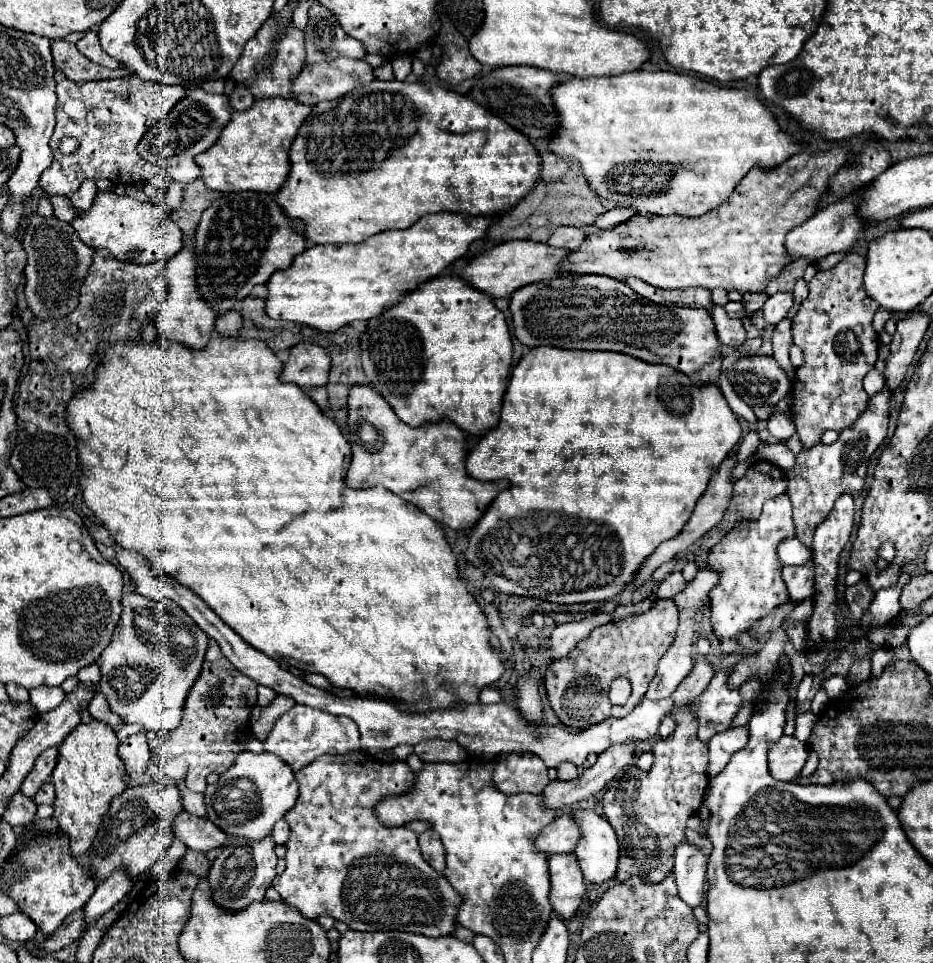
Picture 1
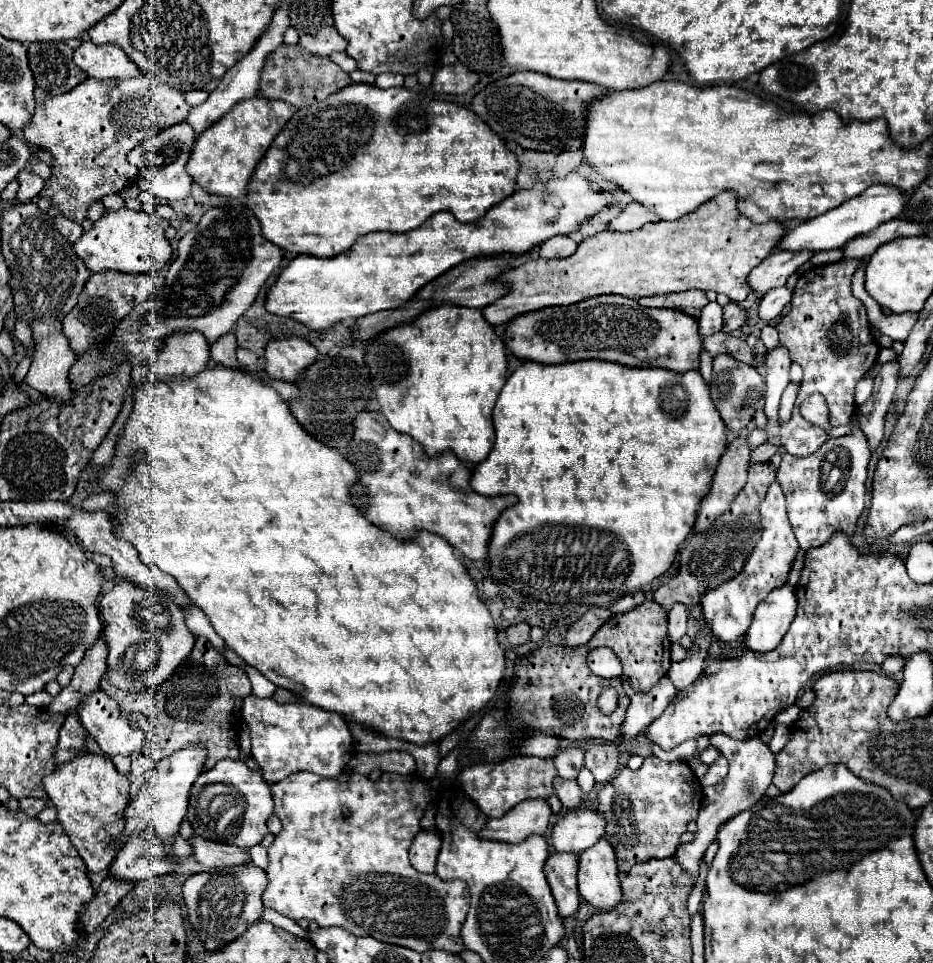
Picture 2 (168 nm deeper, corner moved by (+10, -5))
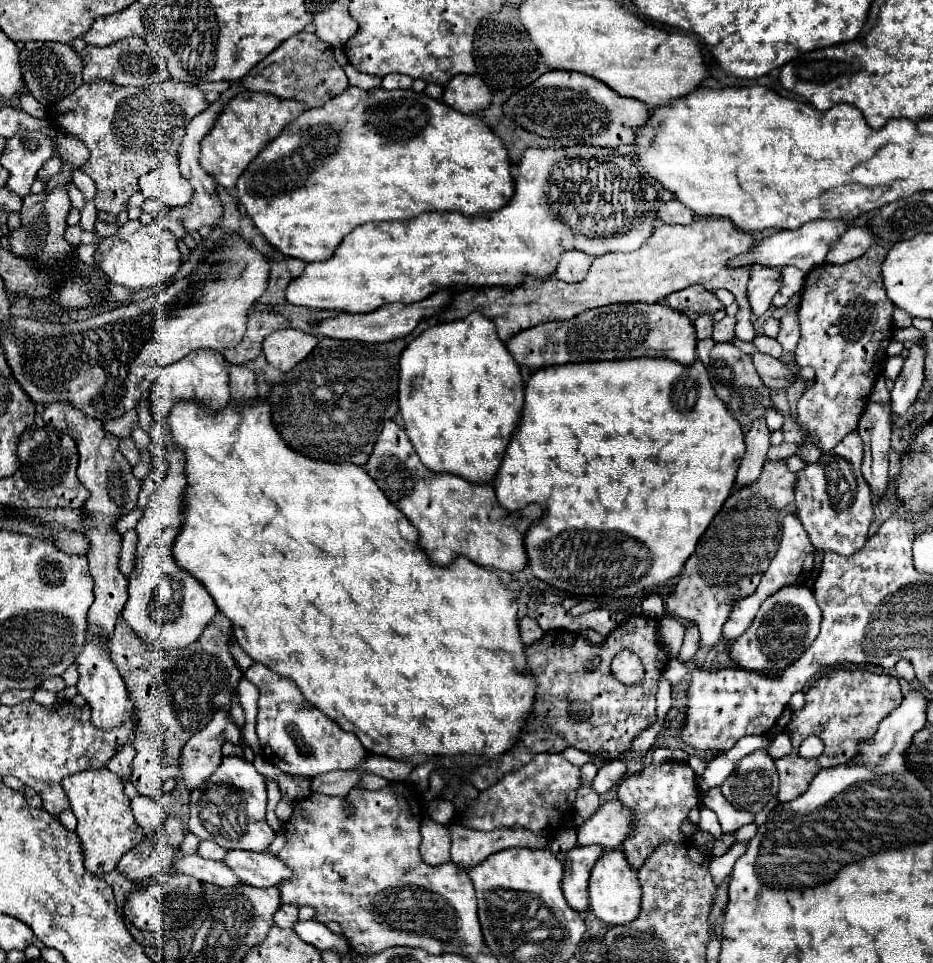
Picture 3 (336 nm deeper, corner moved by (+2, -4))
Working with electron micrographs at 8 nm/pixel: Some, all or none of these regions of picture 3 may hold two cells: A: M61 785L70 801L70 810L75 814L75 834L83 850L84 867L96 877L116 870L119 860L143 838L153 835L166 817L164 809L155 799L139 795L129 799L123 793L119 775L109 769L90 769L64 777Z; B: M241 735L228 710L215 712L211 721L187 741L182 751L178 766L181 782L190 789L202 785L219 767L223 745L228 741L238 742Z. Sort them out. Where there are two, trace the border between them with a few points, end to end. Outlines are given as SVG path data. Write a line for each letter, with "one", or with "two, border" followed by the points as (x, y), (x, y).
A: two, border (130, 799), (130, 810), (146, 836)
B: one

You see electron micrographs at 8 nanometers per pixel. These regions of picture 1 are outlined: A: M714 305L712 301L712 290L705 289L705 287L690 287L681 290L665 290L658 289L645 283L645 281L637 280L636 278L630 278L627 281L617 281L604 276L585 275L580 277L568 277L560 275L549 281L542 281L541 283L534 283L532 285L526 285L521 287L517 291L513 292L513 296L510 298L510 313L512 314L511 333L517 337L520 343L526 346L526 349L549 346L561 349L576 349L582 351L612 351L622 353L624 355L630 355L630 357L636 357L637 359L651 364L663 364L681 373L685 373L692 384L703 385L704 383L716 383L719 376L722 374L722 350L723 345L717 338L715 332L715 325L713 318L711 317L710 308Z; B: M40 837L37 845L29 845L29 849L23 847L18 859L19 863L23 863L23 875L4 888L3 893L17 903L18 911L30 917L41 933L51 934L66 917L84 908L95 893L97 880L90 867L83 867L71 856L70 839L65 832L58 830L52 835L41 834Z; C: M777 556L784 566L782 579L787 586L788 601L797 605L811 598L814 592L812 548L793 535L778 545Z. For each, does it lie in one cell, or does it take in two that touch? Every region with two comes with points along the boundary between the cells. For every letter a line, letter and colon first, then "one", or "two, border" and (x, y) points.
A: two, border (623, 281), (640, 297), (658, 304), (702, 307), (709, 310)
B: one
C: two, border (811, 559), (805, 564), (798, 566), (784, 566)

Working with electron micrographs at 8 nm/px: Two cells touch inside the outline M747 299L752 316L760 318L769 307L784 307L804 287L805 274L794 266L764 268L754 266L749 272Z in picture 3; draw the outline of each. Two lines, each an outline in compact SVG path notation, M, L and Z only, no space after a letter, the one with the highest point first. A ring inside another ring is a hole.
M754 266L749 272L747 299L752 316L760 318L767 313L772 305L772 299L780 288L780 268L764 268Z
M785 266L780 268L780 288L772 299L772 305L775 308L784 307L791 297L802 290L804 278L804 272L798 267Z

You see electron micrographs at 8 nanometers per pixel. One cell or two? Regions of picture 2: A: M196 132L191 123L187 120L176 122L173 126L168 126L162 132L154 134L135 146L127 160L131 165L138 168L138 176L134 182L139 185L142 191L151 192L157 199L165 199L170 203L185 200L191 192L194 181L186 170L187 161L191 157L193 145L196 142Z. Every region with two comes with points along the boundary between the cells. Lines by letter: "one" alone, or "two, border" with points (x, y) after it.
A: one

